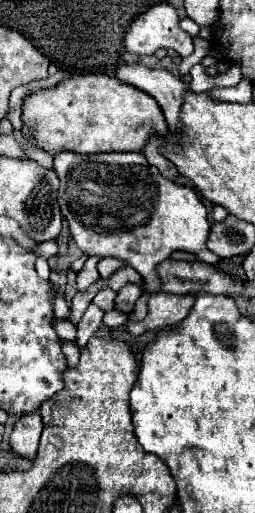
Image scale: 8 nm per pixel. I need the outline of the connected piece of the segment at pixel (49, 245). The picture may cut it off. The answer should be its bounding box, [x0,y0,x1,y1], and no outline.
[32,241,58,259]

